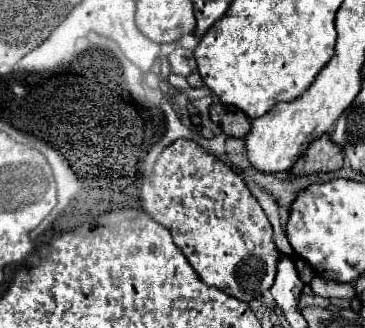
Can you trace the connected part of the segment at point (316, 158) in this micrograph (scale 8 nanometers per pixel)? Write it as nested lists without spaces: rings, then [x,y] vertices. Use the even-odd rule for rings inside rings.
[[[321,135],[311,143],[307,153],[299,157],[299,161],[293,165],[295,175],[305,175],[305,173],[329,173],[337,171],[343,165],[343,149],[341,145],[333,143],[331,135]]]

